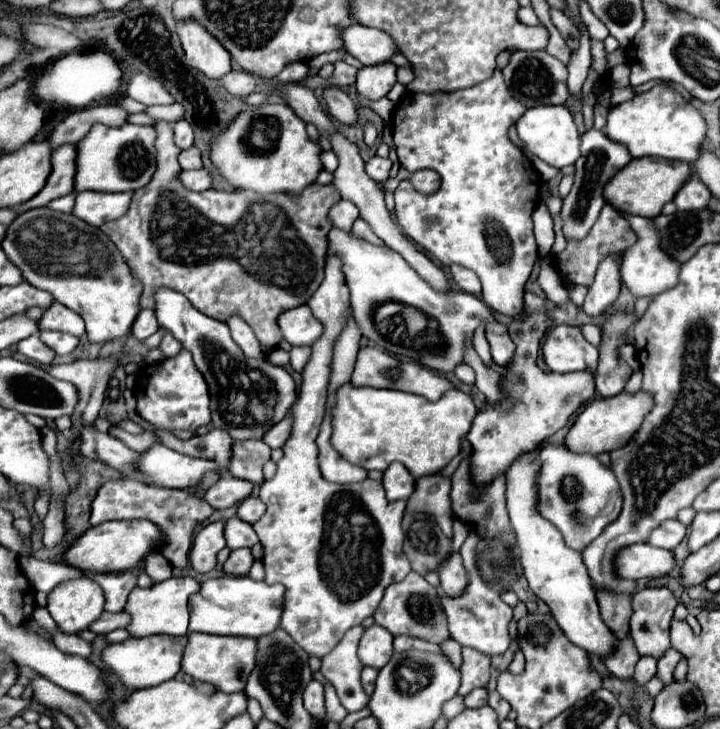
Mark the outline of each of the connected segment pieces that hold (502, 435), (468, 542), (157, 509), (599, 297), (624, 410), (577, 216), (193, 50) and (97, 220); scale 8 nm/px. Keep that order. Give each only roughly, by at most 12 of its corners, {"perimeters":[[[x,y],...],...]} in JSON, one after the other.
{"perimeters":[[[550,320],[508,324],[516,354],[498,408],[466,436],[470,480],[484,490],[594,396],[590,372],[536,366]],[[477,525],[462,544],[462,596],[442,598],[460,646],[500,656],[510,646],[512,608],[478,576]],[[220,476],[184,490],[110,480],[98,490],[92,526],[150,520],[158,552],[184,568],[194,528],[214,514],[202,500]],[[618,254],[600,262],[582,306],[592,318],[618,298],[622,274]],[[644,392],[590,400],[568,430],[574,454],[622,448],[652,408]],[[588,130],[576,180],[562,206],[562,234],[582,240],[602,206],[604,184],[632,156]],[[194,20],[178,24],[186,64],[220,80],[228,50]],[[132,192],[76,194],[74,216],[90,226],[122,218]]]}

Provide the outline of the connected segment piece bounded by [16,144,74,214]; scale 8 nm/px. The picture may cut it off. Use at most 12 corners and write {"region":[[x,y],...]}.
{"region":[[74,146],[52,152],[52,172],[44,188],[16,206],[22,214],[48,206],[74,190]]}

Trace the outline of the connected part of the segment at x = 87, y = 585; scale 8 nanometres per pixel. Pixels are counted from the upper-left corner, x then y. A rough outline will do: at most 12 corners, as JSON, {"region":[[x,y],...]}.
{"region":[[80,576],[58,584],[46,608],[76,634],[104,612],[104,592]]}

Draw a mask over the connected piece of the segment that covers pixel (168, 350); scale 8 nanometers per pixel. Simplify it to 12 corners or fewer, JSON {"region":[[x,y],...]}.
{"region":[[166,334],[160,342],[164,356],[174,356],[182,350],[174,336]]}

